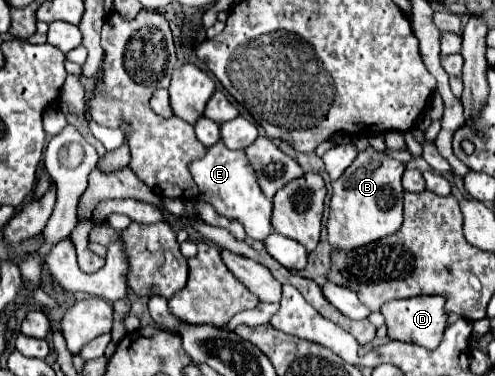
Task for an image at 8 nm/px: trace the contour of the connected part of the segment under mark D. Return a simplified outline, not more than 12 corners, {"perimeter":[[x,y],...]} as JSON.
{"perimeter":[[419,295],[381,307],[389,337],[435,349],[447,299]]}

